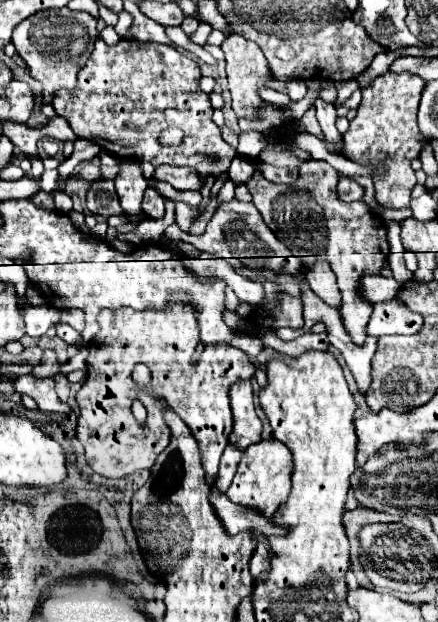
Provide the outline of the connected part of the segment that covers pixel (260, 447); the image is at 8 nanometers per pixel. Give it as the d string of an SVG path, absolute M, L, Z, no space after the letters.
M270 438L270 440L260 440L246 448L238 464L236 476L226 494L232 502L258 508L266 516L272 516L276 508L280 508L280 504L284 504L284 500L288 498L290 486L292 486L292 452L280 440Z

